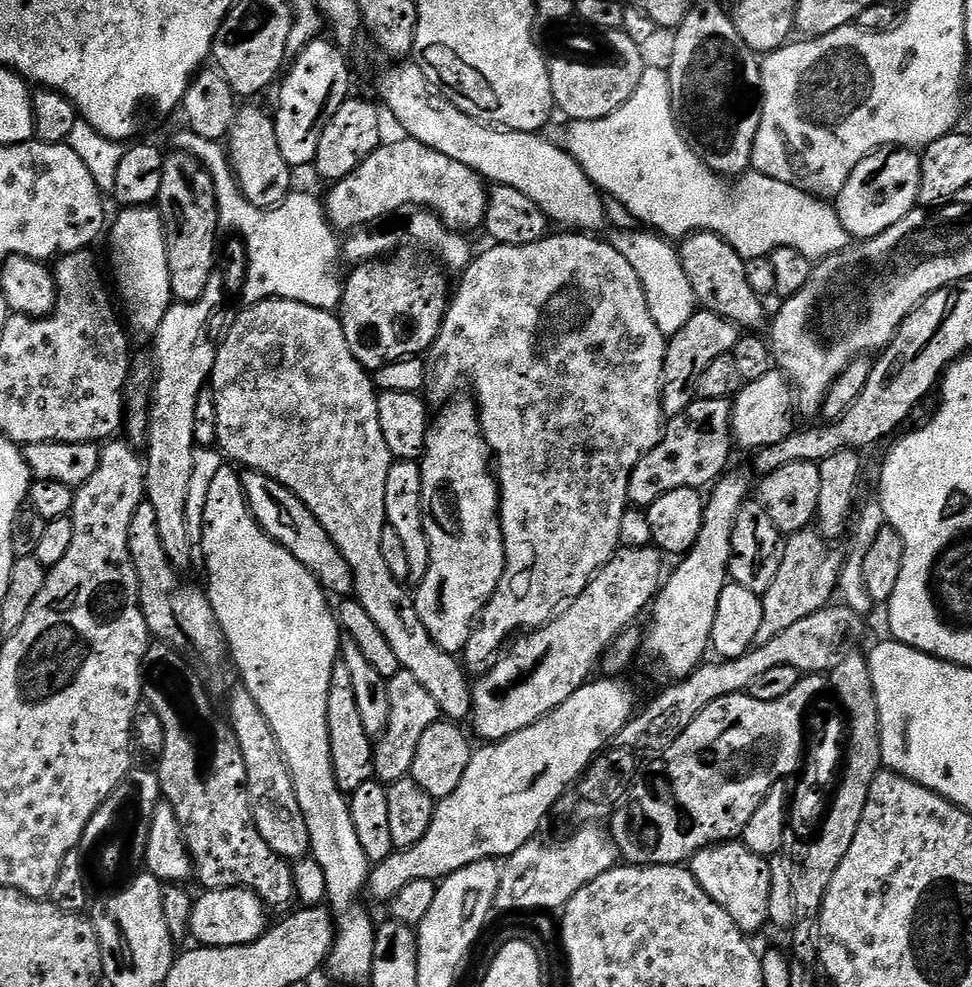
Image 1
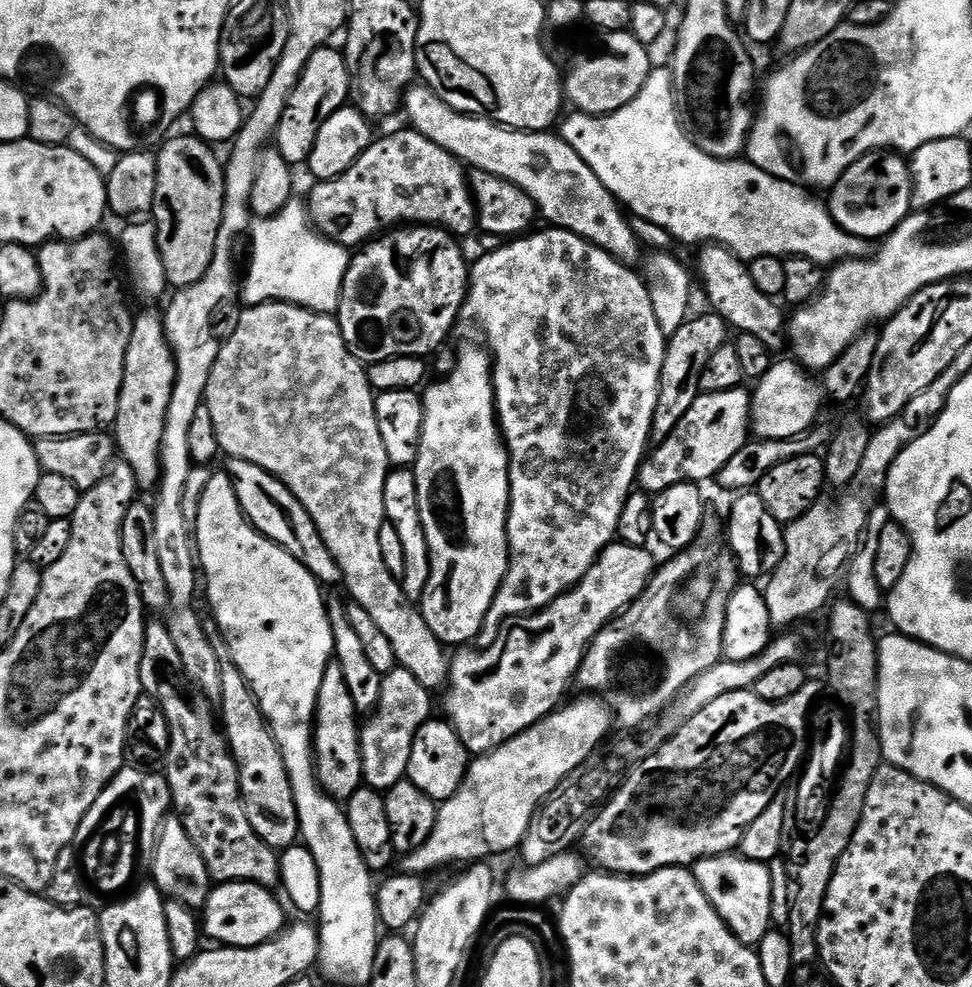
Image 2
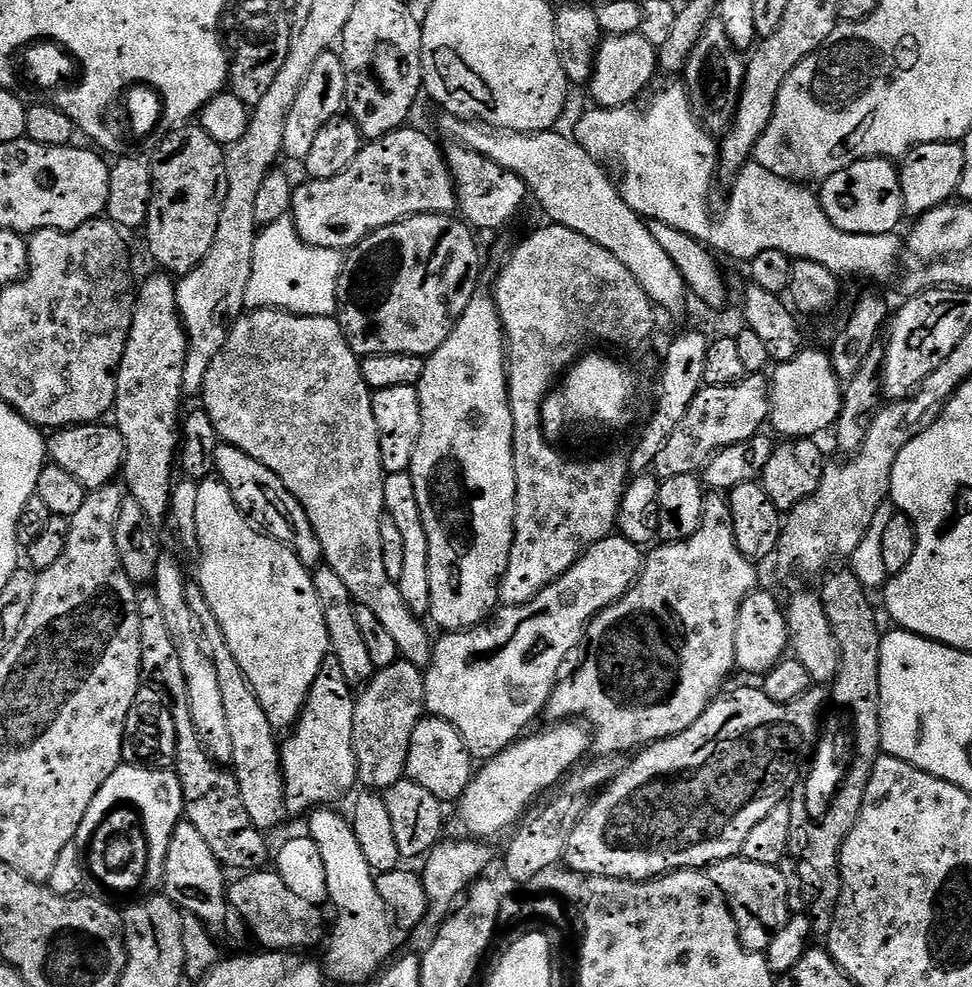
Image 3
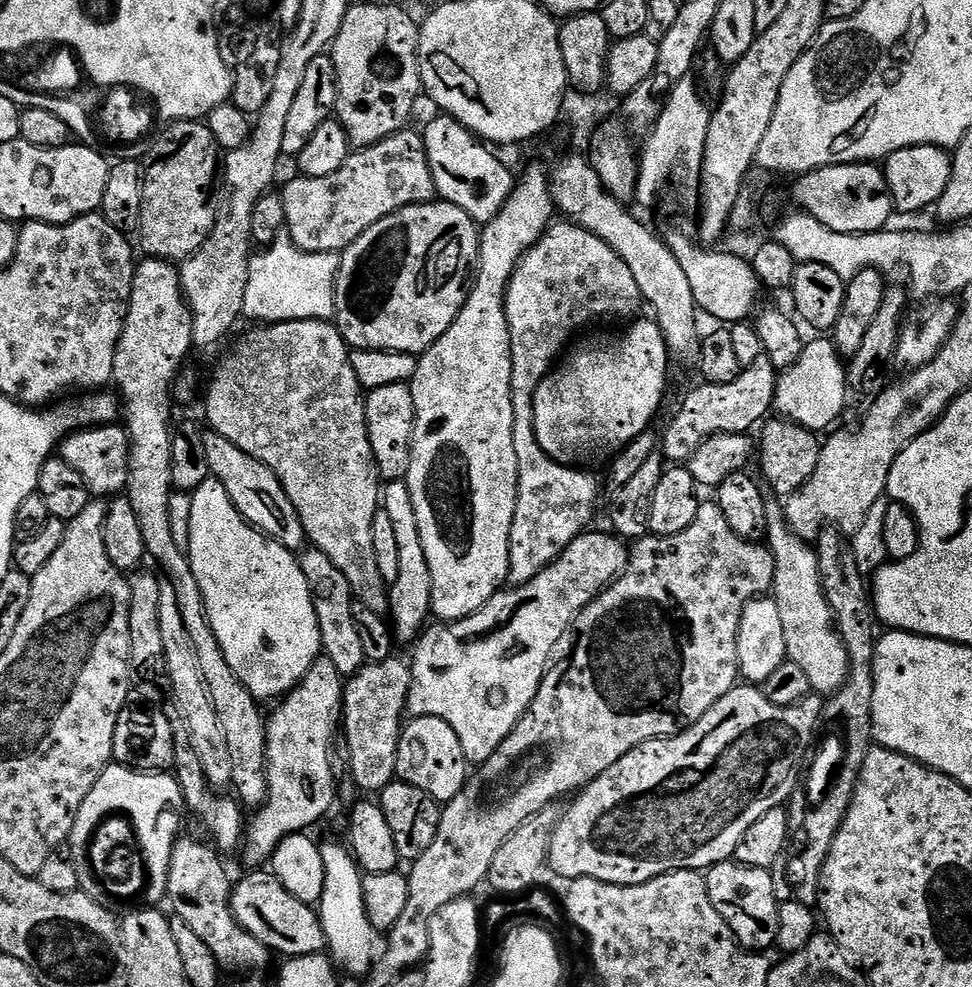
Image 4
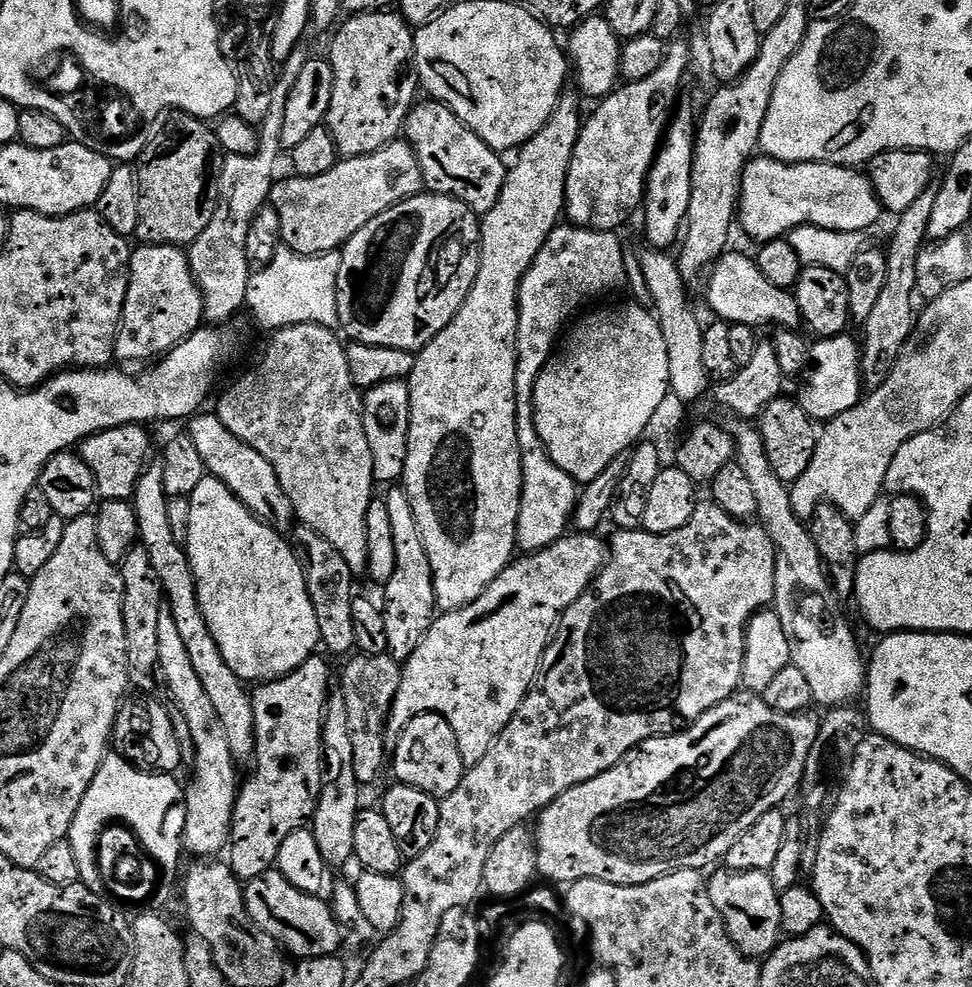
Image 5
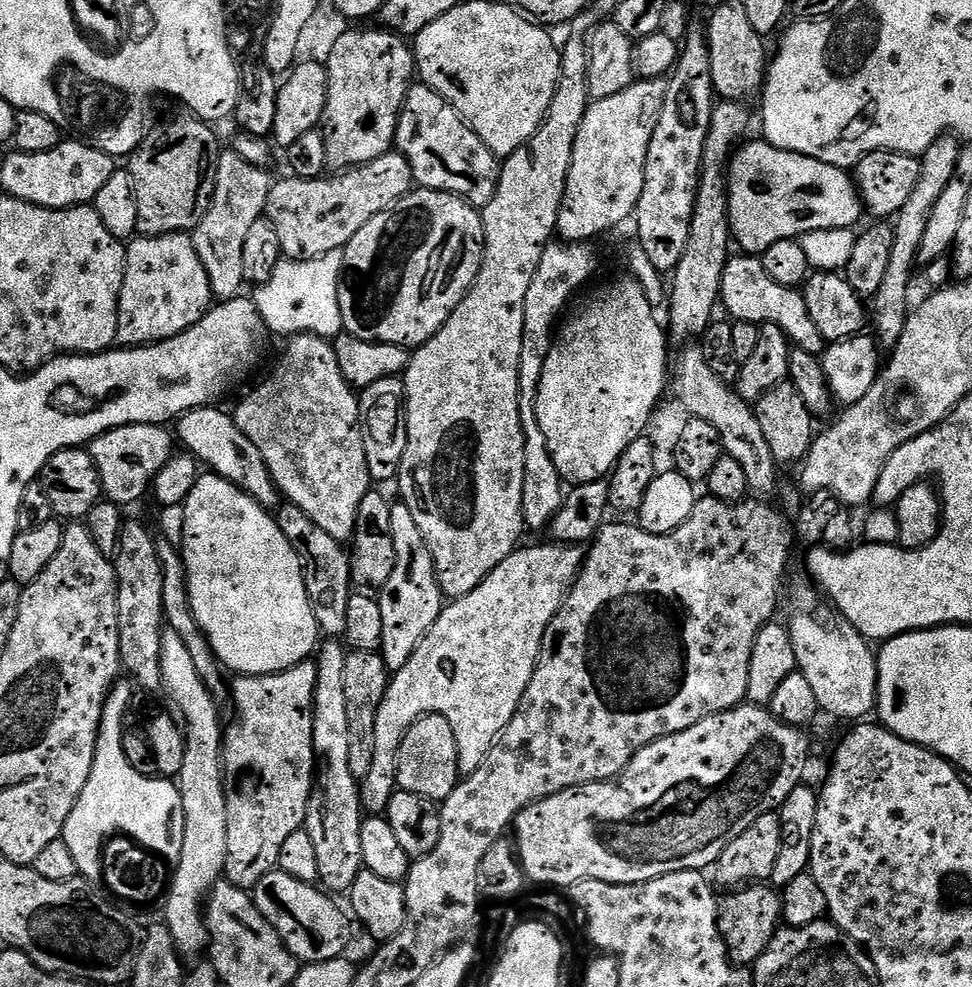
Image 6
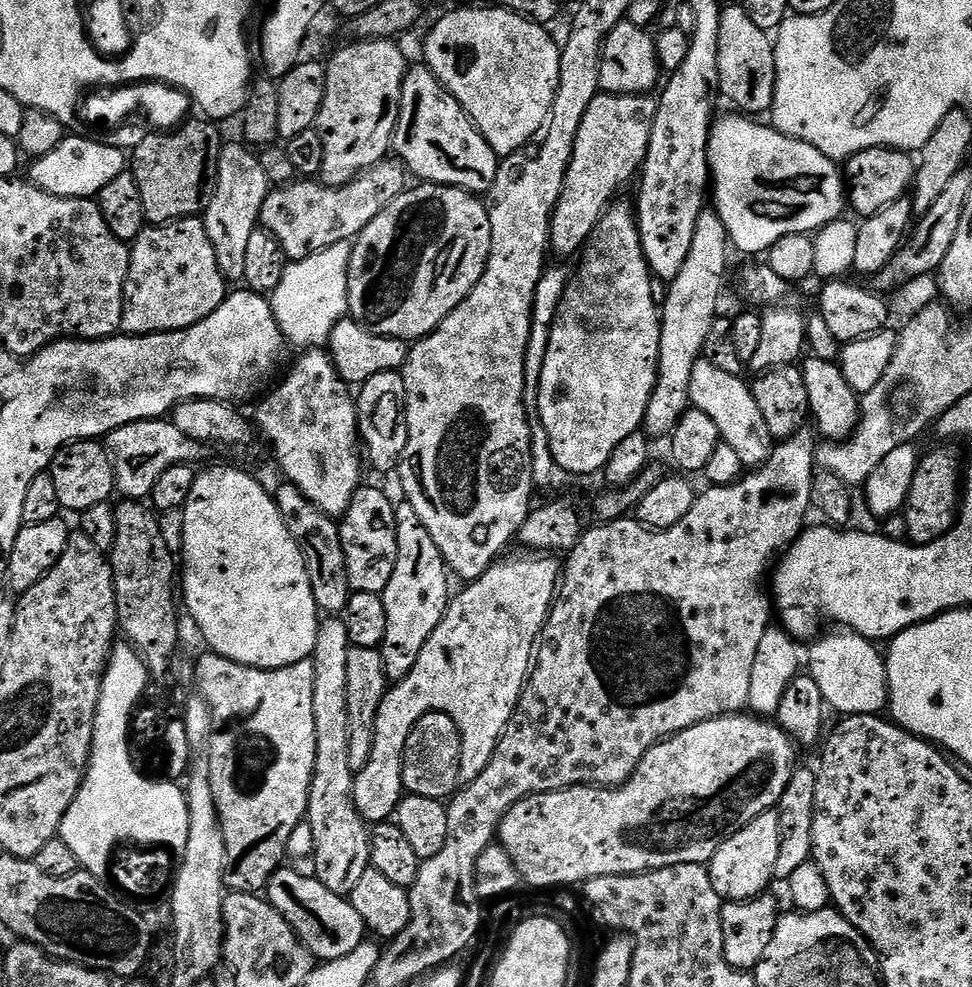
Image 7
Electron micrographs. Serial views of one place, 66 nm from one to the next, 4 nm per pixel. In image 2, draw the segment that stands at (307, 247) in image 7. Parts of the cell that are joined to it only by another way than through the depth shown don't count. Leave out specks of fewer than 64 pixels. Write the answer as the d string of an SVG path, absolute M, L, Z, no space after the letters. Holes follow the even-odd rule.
M407 131L373 139L341 176L312 184L306 207L316 231L327 240L345 246L363 245L381 230L401 222L412 226L439 226L457 238L477 231L476 202L465 165L422 133Z

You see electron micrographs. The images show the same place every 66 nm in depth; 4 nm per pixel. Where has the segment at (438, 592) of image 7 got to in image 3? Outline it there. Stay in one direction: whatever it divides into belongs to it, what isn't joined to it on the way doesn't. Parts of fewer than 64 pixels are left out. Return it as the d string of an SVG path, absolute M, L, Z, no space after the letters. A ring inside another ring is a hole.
M411 471L390 472L384 478L384 511L402 533L402 578L398 581L402 602L409 611L423 617L430 606L430 542L426 542L426 526L422 526L422 510L418 510L418 494L414 494L414 478Z

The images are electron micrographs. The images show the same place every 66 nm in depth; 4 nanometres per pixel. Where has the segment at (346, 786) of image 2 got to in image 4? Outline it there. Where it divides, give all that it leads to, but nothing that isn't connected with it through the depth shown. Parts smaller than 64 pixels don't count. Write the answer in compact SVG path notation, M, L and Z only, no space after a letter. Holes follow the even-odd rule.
M322 654L310 666L300 683L275 705L267 717L266 758L268 759L268 797L261 807L251 813L246 824L246 843L243 845L244 860L248 866L264 866L272 859L275 848L287 836L307 833L311 824L316 824L338 800L338 784L332 781L332 747L338 742L344 715L345 677L338 674L334 662Z

